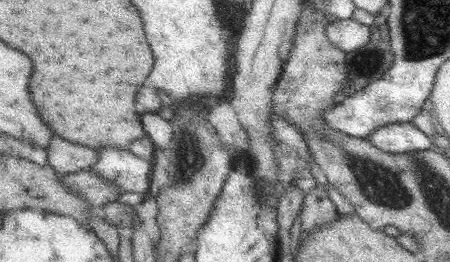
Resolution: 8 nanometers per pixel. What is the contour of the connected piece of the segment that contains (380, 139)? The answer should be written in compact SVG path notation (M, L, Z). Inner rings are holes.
M411 122L382 126L372 131L367 139L380 150L390 154L404 154L414 150L428 150L434 142Z

